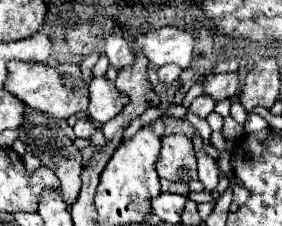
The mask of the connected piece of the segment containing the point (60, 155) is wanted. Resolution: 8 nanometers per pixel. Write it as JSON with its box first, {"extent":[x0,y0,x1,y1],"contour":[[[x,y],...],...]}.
{"extent":[18,110,82,208],"contour":[[[30,110],[28,112],[28,122],[24,124],[24,128],[20,130],[18,138],[22,142],[26,142],[26,148],[28,152],[36,154],[44,166],[52,168],[56,172],[56,176],[60,178],[60,194],[66,202],[68,208],[72,208],[72,204],[76,202],[78,194],[80,194],[80,186],[82,186],[82,154],[80,150],[76,148],[76,144],[72,142],[72,138],[58,126],[56,118],[52,118],[50,114],[44,114],[44,112],[34,112]]]}

